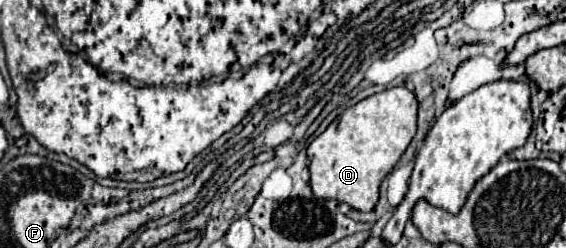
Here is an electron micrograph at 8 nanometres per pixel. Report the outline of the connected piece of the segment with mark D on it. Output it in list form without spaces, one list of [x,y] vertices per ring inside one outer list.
[[[407,87],[375,93],[345,109],[309,147],[311,189],[319,199],[337,199],[357,211],[371,211],[379,201],[379,185],[405,153],[417,129],[417,99]]]

